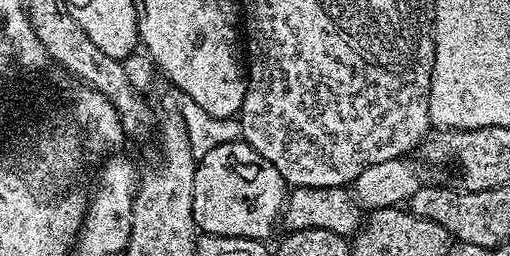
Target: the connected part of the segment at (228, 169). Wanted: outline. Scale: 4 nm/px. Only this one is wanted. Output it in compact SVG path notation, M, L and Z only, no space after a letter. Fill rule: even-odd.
M245 140L219 144L196 162L196 180L192 184L192 216L195 227L202 234L269 239L274 225L279 225L287 193L284 176L280 176L280 172L276 172L276 168L272 168L272 164L268 164L268 160L264 160L264 156L260 156L260 152L256 152L256 148L249 146Z

